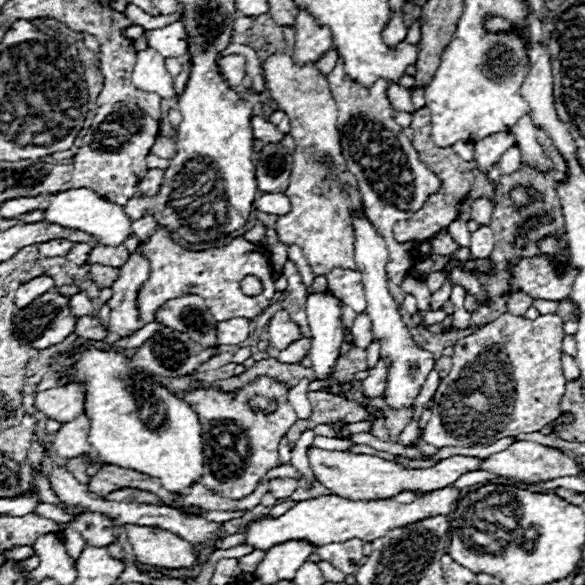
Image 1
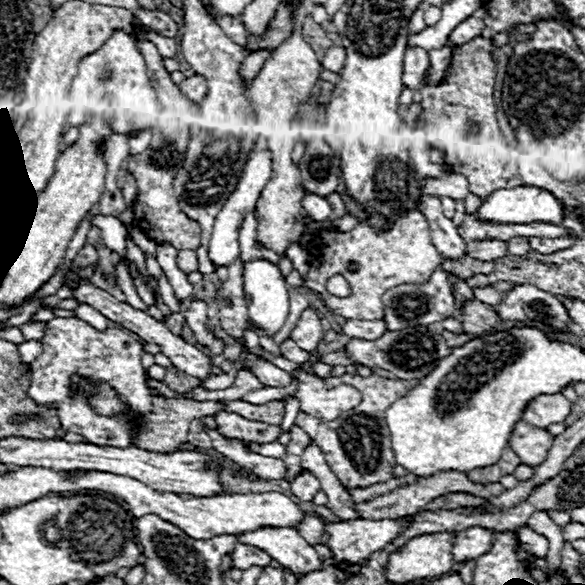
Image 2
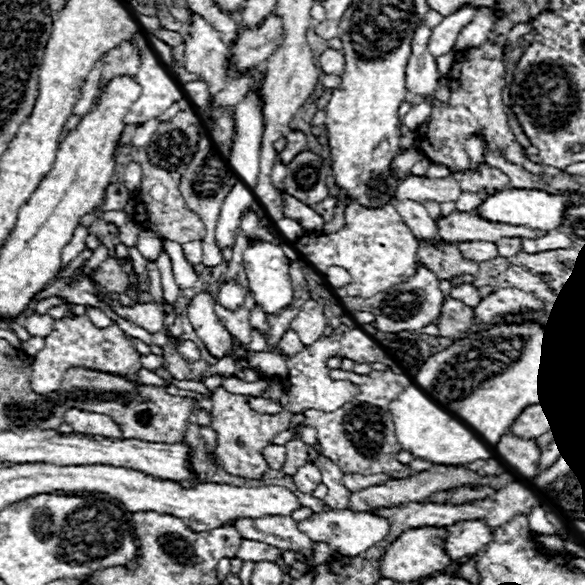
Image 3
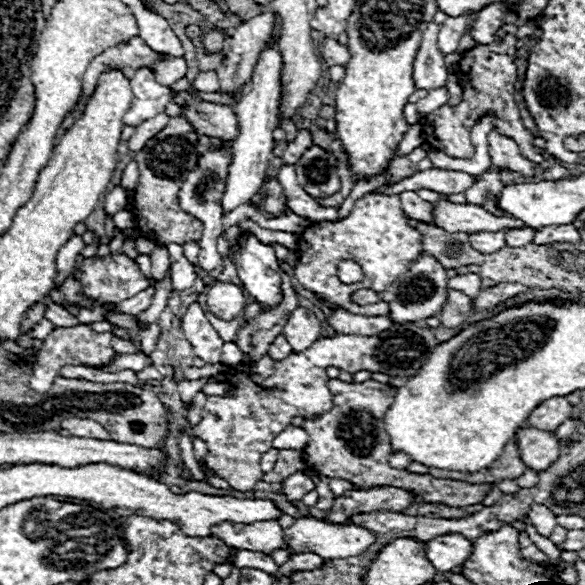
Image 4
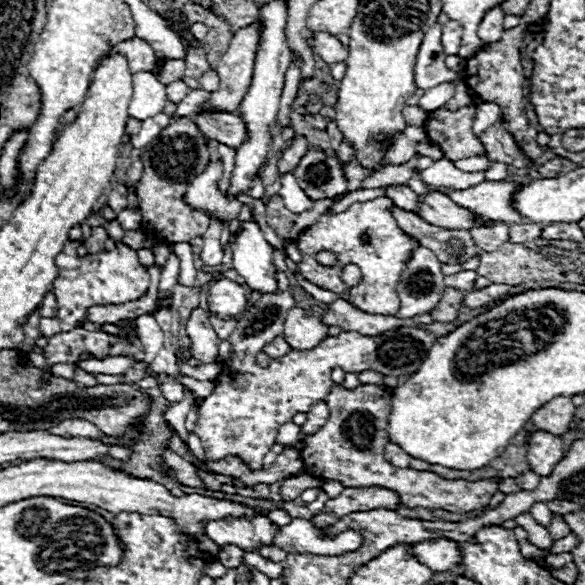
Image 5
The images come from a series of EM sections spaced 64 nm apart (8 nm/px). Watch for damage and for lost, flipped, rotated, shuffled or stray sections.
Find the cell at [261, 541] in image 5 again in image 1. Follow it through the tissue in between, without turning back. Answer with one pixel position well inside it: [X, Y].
[281, 561]

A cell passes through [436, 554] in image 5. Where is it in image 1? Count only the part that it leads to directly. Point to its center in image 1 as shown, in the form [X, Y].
[97, 530]

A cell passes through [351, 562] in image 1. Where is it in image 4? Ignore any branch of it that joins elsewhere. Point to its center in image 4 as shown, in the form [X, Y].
[244, 559]

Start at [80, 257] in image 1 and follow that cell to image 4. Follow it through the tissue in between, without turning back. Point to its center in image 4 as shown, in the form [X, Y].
[515, 238]

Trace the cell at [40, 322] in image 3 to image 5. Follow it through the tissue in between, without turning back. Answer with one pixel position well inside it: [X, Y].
[110, 278]

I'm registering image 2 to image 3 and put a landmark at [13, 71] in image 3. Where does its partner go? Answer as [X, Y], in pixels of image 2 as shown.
[0, 77]

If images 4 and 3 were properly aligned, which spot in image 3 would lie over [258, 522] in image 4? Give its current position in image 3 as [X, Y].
[268, 514]

